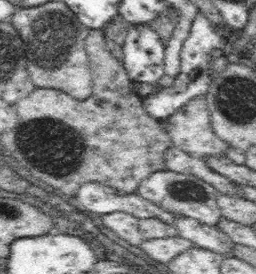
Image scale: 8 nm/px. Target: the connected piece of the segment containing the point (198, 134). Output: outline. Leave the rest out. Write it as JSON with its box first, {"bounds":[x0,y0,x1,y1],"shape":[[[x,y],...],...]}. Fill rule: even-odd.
{"bounds":[165,96,227,158],"shape":[[[198,96],[169,116],[165,122],[173,146],[200,158],[225,156],[227,143],[214,134],[210,112],[208,100]]]}

